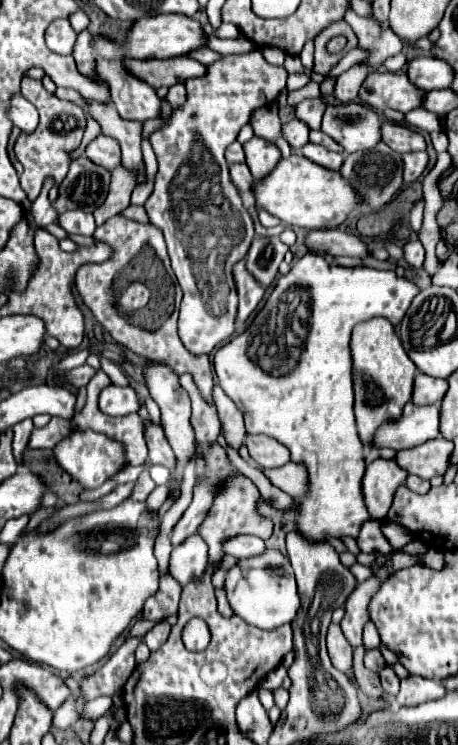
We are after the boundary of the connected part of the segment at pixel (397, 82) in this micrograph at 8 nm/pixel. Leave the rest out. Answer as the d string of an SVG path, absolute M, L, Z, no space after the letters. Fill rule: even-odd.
M376 69L364 79L358 99L378 113L382 113L386 107L408 113L420 107L422 95L424 93L408 81L408 75L404 71L390 73L386 69Z

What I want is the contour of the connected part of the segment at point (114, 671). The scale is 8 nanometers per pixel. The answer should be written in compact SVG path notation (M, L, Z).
M126 637L120 649L110 655L110 659L100 667L100 671L96 671L94 675L90 675L86 681L80 683L80 691L86 701L100 695L112 697L124 687L126 679L136 667L134 651L140 643L142 643L142 637Z

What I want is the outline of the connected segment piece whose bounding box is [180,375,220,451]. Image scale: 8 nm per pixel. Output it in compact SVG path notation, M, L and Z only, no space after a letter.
M182 375L180 385L192 401L192 429L196 433L196 441L200 441L202 451L206 451L206 447L216 441L218 431L220 431L220 421L218 421L216 407L212 409L210 405L206 405L206 401L200 397L200 393L198 393L190 375Z

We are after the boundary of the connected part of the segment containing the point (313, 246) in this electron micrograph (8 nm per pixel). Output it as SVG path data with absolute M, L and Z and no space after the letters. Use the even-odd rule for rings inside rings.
M338 229L308 231L304 243L310 251L320 255L330 255L330 257L340 257L340 255L366 257L368 255L368 245L358 235L350 235Z

